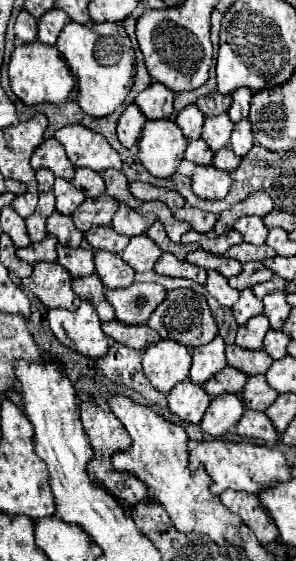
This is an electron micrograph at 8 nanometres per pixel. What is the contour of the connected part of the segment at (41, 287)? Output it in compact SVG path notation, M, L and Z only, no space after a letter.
M38 262L34 272L22 280L22 284L46 306L46 308L66 308L76 310L80 298L72 292L72 278L56 262Z

